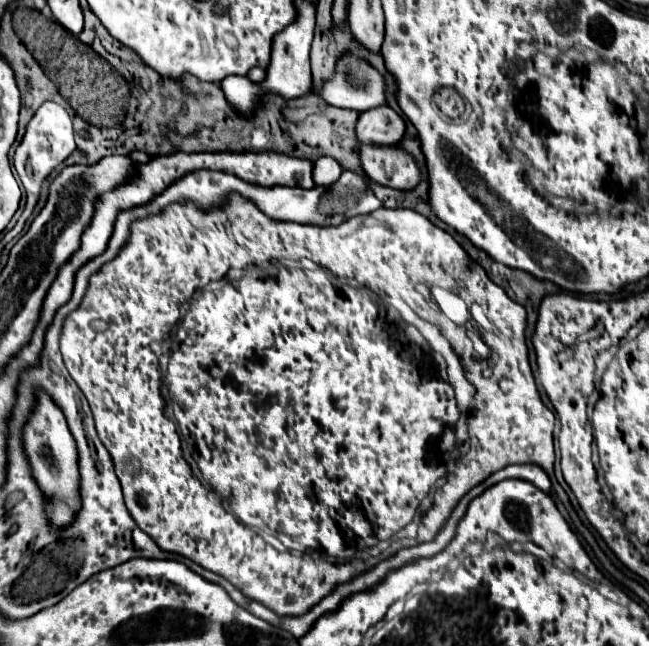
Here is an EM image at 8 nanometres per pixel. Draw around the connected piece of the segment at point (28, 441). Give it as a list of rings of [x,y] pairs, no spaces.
[[[45,393],[37,395],[37,407],[29,417],[29,423],[25,425],[23,439],[25,439],[25,451],[33,467],[33,475],[41,491],[45,491],[45,495],[51,499],[51,505],[47,507],[51,523],[55,527],[71,523],[73,515],[81,505],[77,495],[77,449],[61,409],[57,409],[57,405]]]

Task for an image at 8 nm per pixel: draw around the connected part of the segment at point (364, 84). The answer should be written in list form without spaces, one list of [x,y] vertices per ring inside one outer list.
[[[343,55],[333,77],[323,85],[321,95],[335,107],[367,111],[385,103],[383,77],[365,61]]]

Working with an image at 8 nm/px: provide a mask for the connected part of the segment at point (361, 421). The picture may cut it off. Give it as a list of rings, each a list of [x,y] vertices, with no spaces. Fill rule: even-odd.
[[[231,195],[229,205],[225,205],[223,209],[207,211],[207,213],[197,211],[191,203],[169,205],[161,215],[155,215],[155,217],[133,223],[129,243],[119,251],[119,255],[113,261],[109,261],[105,267],[101,267],[99,273],[95,273],[91,277],[89,289],[87,289],[79,309],[73,311],[65,319],[63,333],[61,333],[60,337],[60,351],[65,367],[69,369],[71,377],[75,379],[79,389],[85,393],[85,397],[87,397],[91,409],[93,409],[99,439],[103,441],[103,445],[109,449],[109,453],[113,457],[115,473],[117,473],[117,477],[121,481],[121,487],[123,487],[125,505],[127,505],[131,517],[139,523],[139,527],[147,535],[151,535],[155,539],[155,543],[163,551],[179,553],[179,555],[187,557],[187,559],[193,559],[201,567],[225,577],[245,597],[249,597],[253,601],[259,601],[265,607],[269,607],[271,611],[275,611],[277,615],[285,617],[285,615],[305,613],[313,603],[319,603],[319,599],[329,595],[329,591],[333,591],[333,587],[337,583],[345,583],[345,579],[351,579],[353,575],[359,575],[361,571],[367,571],[369,567],[377,565],[381,561],[381,557],[373,557],[373,559],[367,559],[367,561],[353,559],[353,557],[365,545],[377,545],[379,541],[387,541],[387,539],[391,539],[393,533],[397,533],[401,527],[411,523],[415,511],[419,509],[421,499],[429,493],[429,487],[441,475],[445,475],[445,459],[449,459],[449,451],[455,449],[453,427],[455,427],[455,421],[459,419],[459,411],[457,411],[453,389],[451,389],[451,385],[447,381],[447,371],[445,371],[443,357],[433,353],[427,347],[425,339],[421,337],[421,333],[413,325],[407,325],[411,323],[407,322],[406,317],[404,317],[406,316],[403,313],[405,311],[414,312],[416,317],[431,321],[433,325],[437,325],[441,329],[441,333],[449,339],[453,351],[461,359],[467,381],[477,389],[477,393],[473,397],[473,405],[469,409],[469,417],[467,417],[465,425],[461,429],[457,429],[459,457],[457,457],[453,473],[449,473],[445,485],[435,491],[433,505],[431,505],[429,513],[423,515],[423,519],[419,523],[417,537],[399,541],[399,547],[409,547],[409,545],[417,545],[417,543],[425,543],[425,541],[433,539],[433,535],[437,535],[437,527],[441,527],[441,523],[445,523],[445,515],[449,515],[449,511],[453,509],[453,503],[457,499],[461,499],[461,495],[465,491],[469,491],[469,487],[475,487],[477,483],[481,483],[481,479],[485,479],[485,475],[505,467],[505,463],[507,465],[509,463],[535,463],[535,465],[543,467],[547,471],[547,475],[553,475],[551,465],[555,461],[555,451],[553,451],[555,413],[551,409],[547,409],[547,405],[543,403],[543,399],[539,395],[539,389],[535,385],[535,379],[533,379],[531,365],[529,365],[529,347],[527,347],[527,337],[525,337],[525,331],[527,331],[527,311],[525,311],[525,307],[511,301],[507,297],[507,293],[487,277],[485,269],[481,265],[477,265],[475,261],[471,261],[471,257],[463,251],[463,247],[457,241],[447,231],[441,231],[437,225],[433,225],[425,215],[421,215],[421,213],[417,213],[413,209],[385,209],[385,207],[381,207],[381,209],[377,209],[373,213],[357,215],[357,217],[353,217],[353,219],[337,225],[337,227],[313,227],[313,225],[297,225],[297,223],[277,223],[277,221],[261,215],[261,211],[257,211],[257,207],[251,207],[251,203],[247,203],[245,199],[241,199],[237,195]],[[433,286],[440,286],[452,292],[457,292],[469,306],[473,303],[481,305],[483,313],[489,315],[489,320],[493,325],[496,328],[501,327],[499,339],[495,343],[489,343],[489,347],[493,347],[495,353],[497,353],[497,365],[495,365],[493,375],[489,379],[481,377],[481,363],[477,359],[477,353],[473,351],[473,345],[471,345],[471,339],[467,337],[467,331],[457,327],[455,323],[451,323],[441,311],[427,311],[427,307],[421,307],[421,303],[427,304],[426,297],[423,294],[420,295],[417,301],[411,303],[417,313],[404,302],[401,306],[394,306],[395,303],[386,299],[389,296],[392,297],[388,299],[404,299],[402,295],[409,295],[409,291],[417,291],[419,287]],[[184,301],[190,306],[189,315],[179,323],[179,329],[177,329],[177,335],[175,335],[175,341],[173,341],[173,347],[171,347],[169,367],[167,367],[167,371],[169,371],[169,405],[173,407],[173,413],[175,413],[175,419],[177,419],[177,429],[175,429],[175,423],[165,415],[165,399],[161,395],[163,373],[161,373],[161,365],[157,361],[157,355],[149,349],[149,343],[153,343],[153,341],[159,343],[159,341],[169,337],[173,325],[179,321],[179,305]],[[501,379],[511,381],[511,391],[509,393],[501,391],[501,387],[499,387]],[[177,431],[179,431],[179,435],[183,439],[183,445],[185,445],[185,439],[187,439],[187,447],[189,447],[187,451],[197,461],[197,465],[199,465],[199,469],[203,473],[203,479],[210,489],[203,487],[203,483],[191,473],[191,467],[183,457],[181,441],[179,441]],[[377,441],[381,441],[381,451],[365,451],[365,449],[377,449]],[[299,551],[321,551],[321,553],[325,553],[329,557],[335,557],[339,561],[343,561],[343,559],[353,559],[353,561],[333,563],[333,561],[327,561],[327,559],[311,559],[309,555],[299,557]]]

